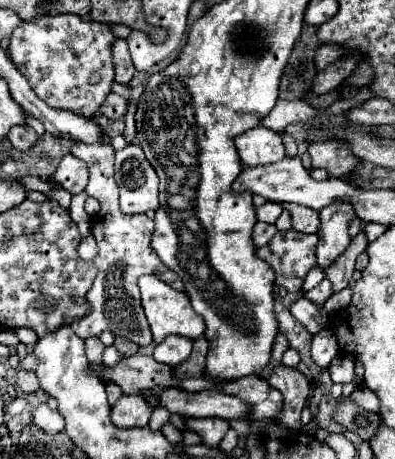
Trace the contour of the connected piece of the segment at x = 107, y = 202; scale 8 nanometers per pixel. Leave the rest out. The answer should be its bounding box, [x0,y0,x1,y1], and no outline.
[71,143,185,345]

